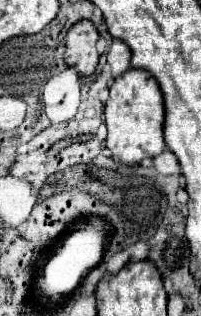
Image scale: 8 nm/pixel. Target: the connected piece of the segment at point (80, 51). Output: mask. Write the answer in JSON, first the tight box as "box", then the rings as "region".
{"box":[64,21,100,77],"region":[[[78,21],[66,33],[66,53],[64,61],[68,67],[76,69],[82,77],[94,75],[98,67],[100,53],[96,49],[100,35],[92,21]]]}

